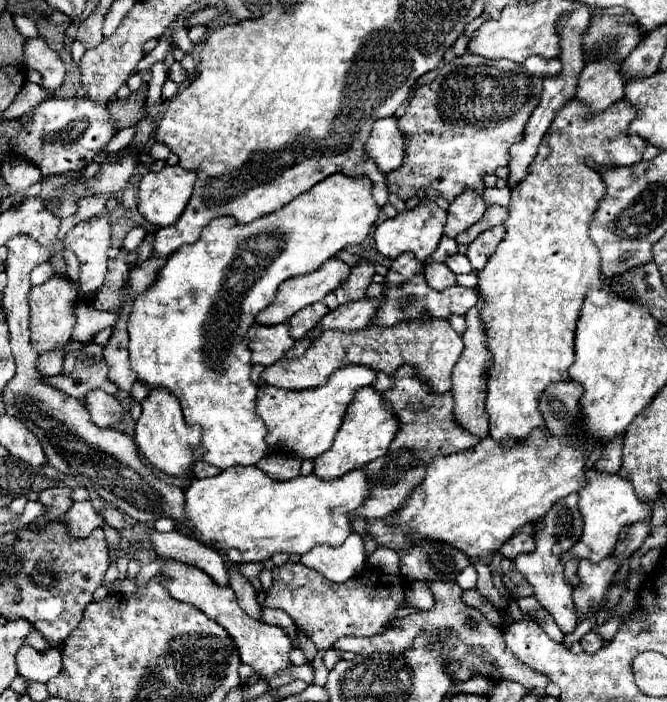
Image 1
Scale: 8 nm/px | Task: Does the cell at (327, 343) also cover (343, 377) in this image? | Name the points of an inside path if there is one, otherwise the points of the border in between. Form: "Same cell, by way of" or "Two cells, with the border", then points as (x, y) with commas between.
Two cells, with the border (266, 384), (286, 390), (305, 390), (306, 388), (321, 386), (338, 368), (348, 364), (364, 364), (364, 366), (369, 366), (377, 371)

